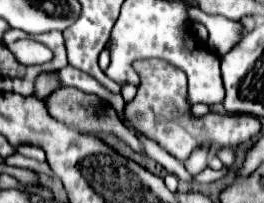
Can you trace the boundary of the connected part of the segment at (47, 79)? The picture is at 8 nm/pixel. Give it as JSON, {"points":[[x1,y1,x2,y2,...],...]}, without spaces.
{"points":[[43,72,43,74,39,74,37,80,35,80,35,92,33,92,33,96,45,100,51,92,55,92,55,90,59,90,59,88,63,88,63,84,59,82,57,72]]}

